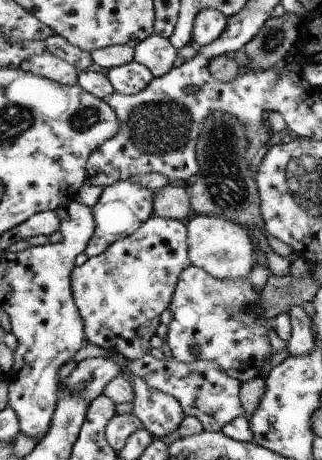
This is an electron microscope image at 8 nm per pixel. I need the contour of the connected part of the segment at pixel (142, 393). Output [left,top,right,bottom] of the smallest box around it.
[133,376,185,438]

